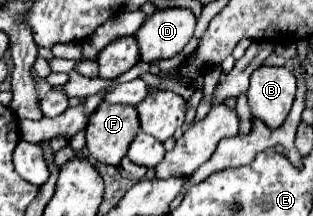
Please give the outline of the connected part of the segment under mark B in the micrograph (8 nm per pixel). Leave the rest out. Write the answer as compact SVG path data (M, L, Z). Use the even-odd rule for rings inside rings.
M261 66L253 72L251 86L247 90L251 114L267 128L279 128L291 110L295 92L297 80L289 68Z

